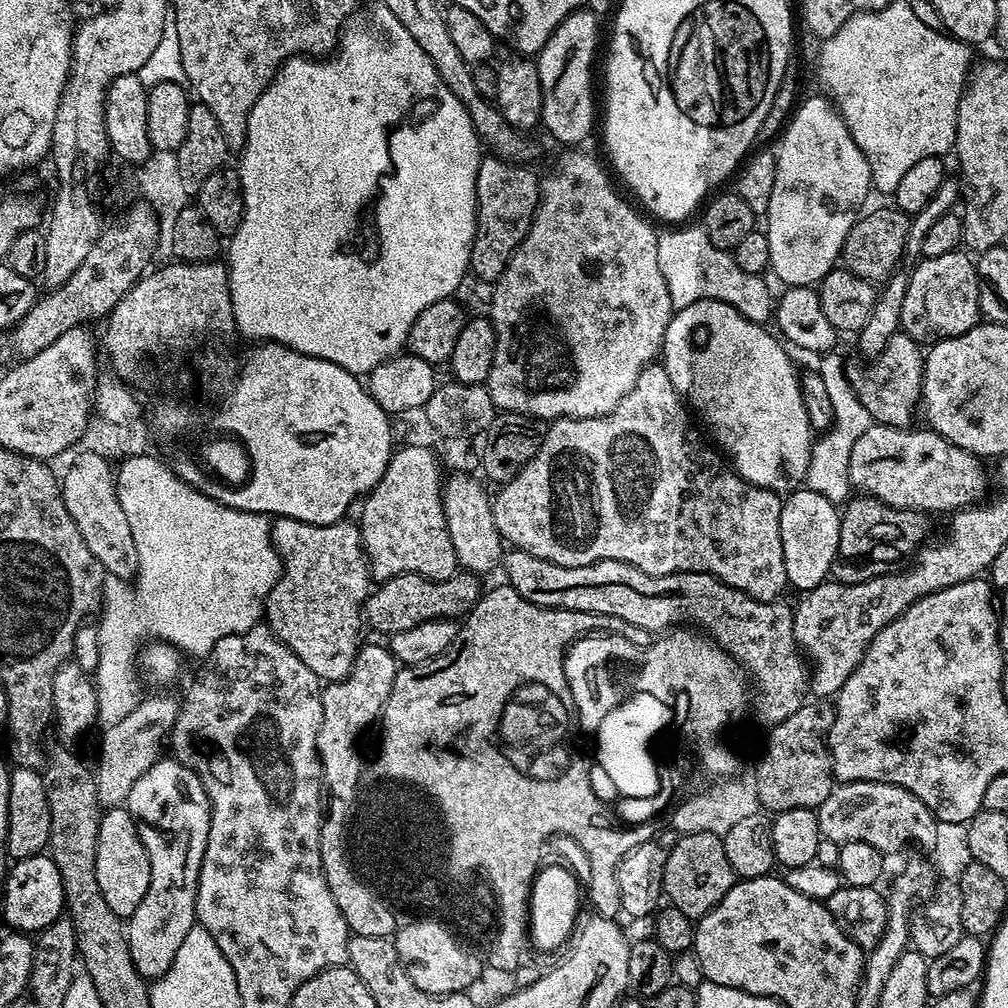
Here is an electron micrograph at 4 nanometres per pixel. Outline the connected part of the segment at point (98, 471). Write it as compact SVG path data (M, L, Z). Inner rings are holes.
M80 452L62 472L60 488L66 510L78 526L87 549L98 558L107 574L131 581L138 570L138 546L134 546L126 510L122 510L122 502L118 502L114 464L100 452Z

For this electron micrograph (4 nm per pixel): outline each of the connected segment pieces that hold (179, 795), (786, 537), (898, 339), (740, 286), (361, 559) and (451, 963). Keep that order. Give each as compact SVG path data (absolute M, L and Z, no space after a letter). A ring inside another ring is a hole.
M175 758L156 760L134 782L126 807L136 820L142 846L146 846L150 858L150 886L138 902L138 910L126 920L130 958L145 981L155 982L170 968L182 942L186 942L186 934L198 924L198 878L210 834L212 807L196 769Z
M801 486L785 495L780 505L780 529L782 530L782 558L786 562L786 578L789 585L794 589L797 588L797 593L803 594L809 592L811 588L817 588L820 584L825 583L829 579L830 573L833 571L836 557L838 555L838 542L840 541L840 518L841 513L838 511L837 505L828 501L820 493L816 493L814 490L807 486Z
M901 330L888 339L880 355L871 361L869 372L856 364L847 365L850 386L856 390L862 406L870 412L875 423L895 428L907 428L913 423L912 415L915 412L917 415L924 390L925 353L922 348L920 352L920 348L915 338Z
M699 225L682 230L662 232L657 235L658 240L658 266L661 267L662 276L666 280L668 293L670 294L673 311L680 311L694 302L712 300L724 301L727 305L734 306L747 320L755 324L767 323L774 310L774 298L770 296L770 290L763 281L761 275L747 274L736 262L733 253L722 251L712 242L709 236Z
M289 516L271 521L272 545L276 547L283 568L264 602L263 615L274 635L291 652L298 654L321 682L346 678L362 643L360 624L362 628L362 609L370 595L370 573L360 544L360 529L355 523L348 523L347 519L342 519L336 524L307 524Z
M416 918L403 925L394 936L396 955L400 963L407 967L408 976L416 981L419 988L424 988L435 996L471 989L471 984L480 976L479 958L474 953L467 952L452 937L453 929L448 929L447 926L449 927L447 923L436 918ZM424 956L428 956L428 964L415 962L416 958Z

